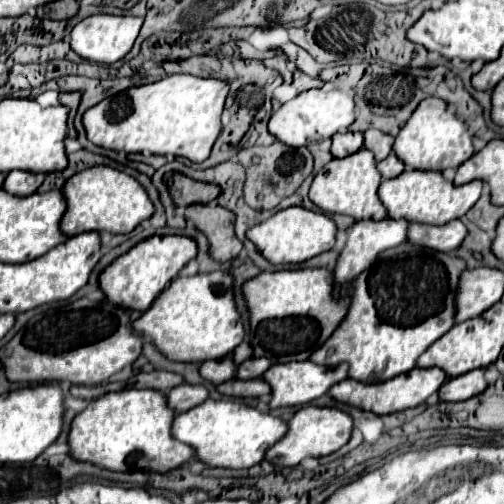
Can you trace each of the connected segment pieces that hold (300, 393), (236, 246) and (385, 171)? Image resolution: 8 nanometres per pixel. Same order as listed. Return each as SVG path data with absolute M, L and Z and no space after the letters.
M312 360L306 362L286 362L286 364L274 364L266 374L266 380L270 382L270 386L274 388L272 400L270 400L270 408L280 408L280 406L302 406L308 404L320 396L324 396L326 392L330 392L330 388L342 380L348 378L348 364L340 364L340 366L320 366Z
M192 204L184 214L186 220L194 220L196 228L208 236L210 256L214 260L226 262L230 258L236 258L244 248L234 232L236 216L220 204Z
M390 154L386 160L382 160L382 162L378 162L378 170L380 170L380 174L382 174L382 178L396 178L398 174L402 174L404 172L404 162L396 156L396 154Z

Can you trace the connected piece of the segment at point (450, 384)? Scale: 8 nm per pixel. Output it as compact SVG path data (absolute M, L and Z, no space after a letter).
M486 368L472 370L472 372L466 372L462 376L450 378L448 382L444 382L444 386L438 392L440 400L460 402L460 400L468 400L468 398L484 392L488 386L488 380L484 378L484 374L486 374Z

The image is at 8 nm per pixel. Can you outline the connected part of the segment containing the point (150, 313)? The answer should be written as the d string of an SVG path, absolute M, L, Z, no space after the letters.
M224 270L174 278L174 282L170 282L170 286L156 298L154 306L134 320L134 330L152 338L158 350L170 360L206 362L230 356L244 340L242 314L236 308L230 282L234 282L234 276Z

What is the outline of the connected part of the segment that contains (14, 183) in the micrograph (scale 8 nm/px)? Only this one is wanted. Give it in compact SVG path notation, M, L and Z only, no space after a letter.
M14 170L14 172L6 174L6 182L2 188L6 188L10 194L16 194L16 196L28 196L40 188L44 178L46 178L44 174Z

